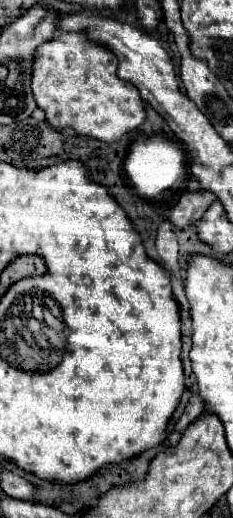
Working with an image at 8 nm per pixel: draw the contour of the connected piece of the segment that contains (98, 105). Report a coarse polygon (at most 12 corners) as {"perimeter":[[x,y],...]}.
{"perimeter":[[83,33],[33,55],[51,127],[113,143],[145,121],[117,59]]}

